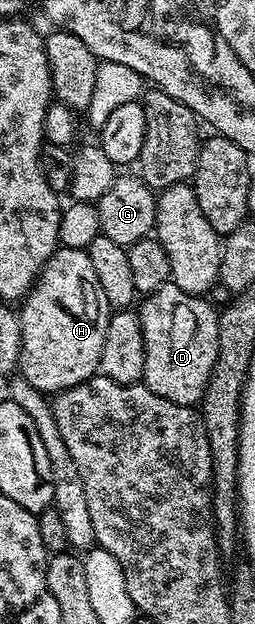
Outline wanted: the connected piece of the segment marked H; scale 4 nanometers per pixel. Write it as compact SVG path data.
M59 247L53 258L42 267L42 273L35 280L30 293L21 301L20 307L22 353L18 359L18 367L20 376L34 388L38 388L43 394L57 394L92 378L99 371L106 321L112 309L98 289L96 269L92 267L92 258L88 258L86 249Z

